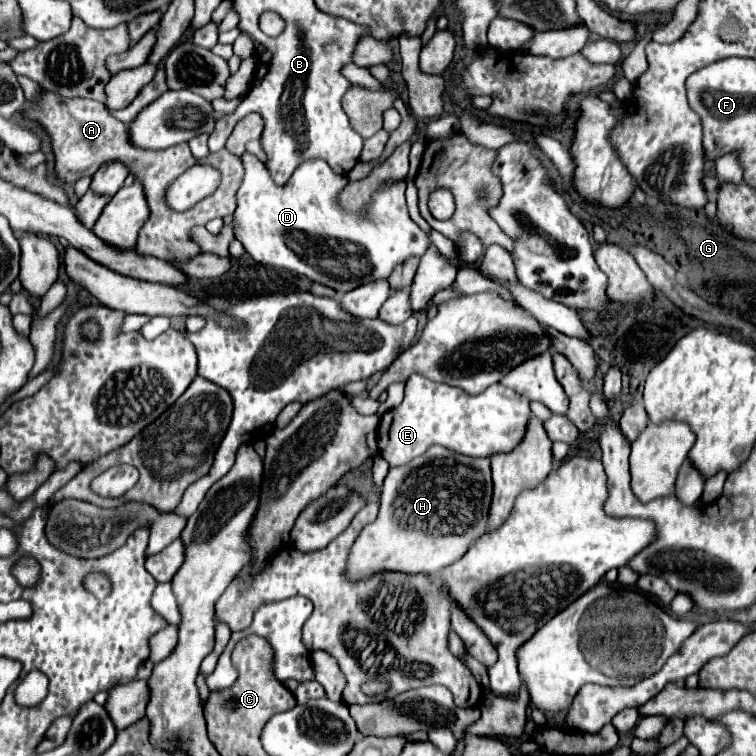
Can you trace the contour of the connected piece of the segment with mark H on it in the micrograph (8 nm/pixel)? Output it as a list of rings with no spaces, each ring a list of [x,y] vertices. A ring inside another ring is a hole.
[[[430,446],[428,454],[406,466],[390,468],[382,486],[378,518],[364,526],[350,550],[350,576],[360,580],[378,570],[436,574],[460,560],[486,532],[490,500],[488,458],[470,458],[442,446]]]

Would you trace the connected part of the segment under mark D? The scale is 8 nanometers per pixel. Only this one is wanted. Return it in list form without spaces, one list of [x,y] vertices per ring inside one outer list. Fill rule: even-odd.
[[[246,152],[242,156],[242,162],[246,174],[238,190],[238,208],[234,212],[234,224],[236,238],[244,244],[246,252],[256,262],[302,274],[312,282],[324,284],[332,288],[338,296],[342,296],[360,284],[378,278],[388,278],[396,264],[408,260],[410,256],[422,256],[430,244],[428,236],[408,216],[404,182],[384,184],[378,192],[372,194],[372,200],[360,212],[348,212],[338,202],[338,196],[346,188],[348,178],[334,174],[324,160],[304,160],[284,186],[278,186],[274,184],[274,180],[270,180],[270,172],[256,156]]]

